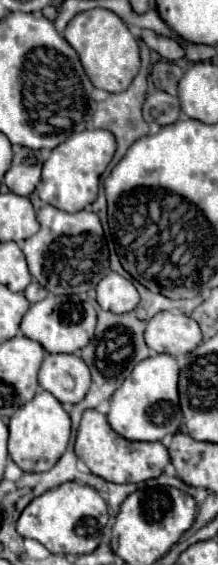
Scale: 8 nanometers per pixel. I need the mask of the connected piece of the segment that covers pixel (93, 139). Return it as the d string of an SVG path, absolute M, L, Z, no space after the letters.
M84 129L80 133L72 133L68 141L60 143L56 149L52 149L52 155L42 167L42 181L38 185L38 193L42 203L54 205L56 209L76 213L86 209L94 203L98 193L98 183L102 171L112 161L112 155L116 151L114 135L106 129Z

